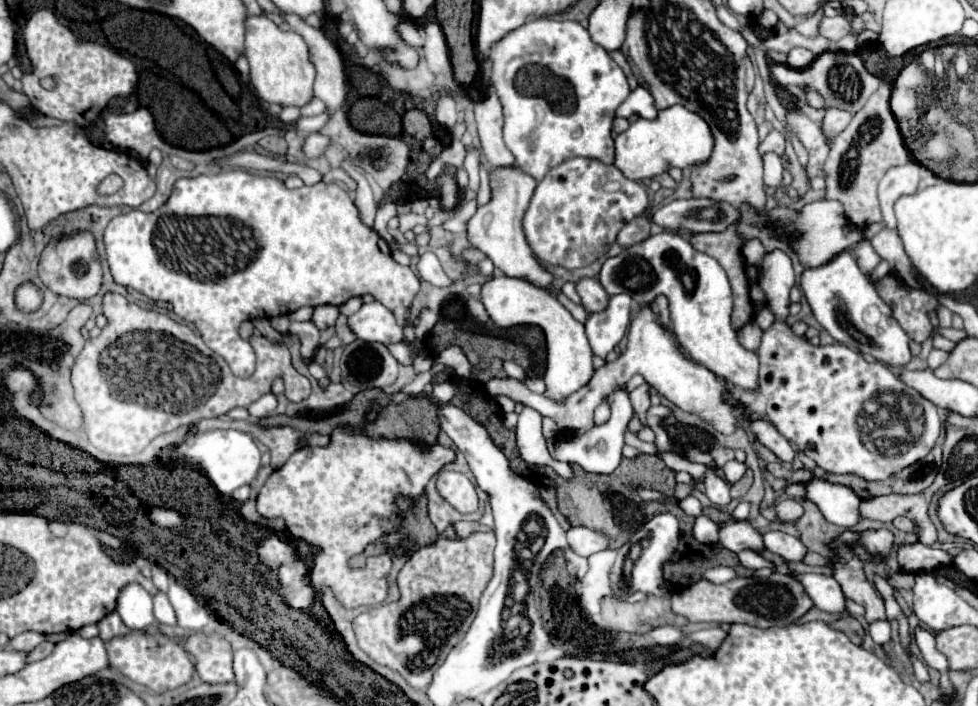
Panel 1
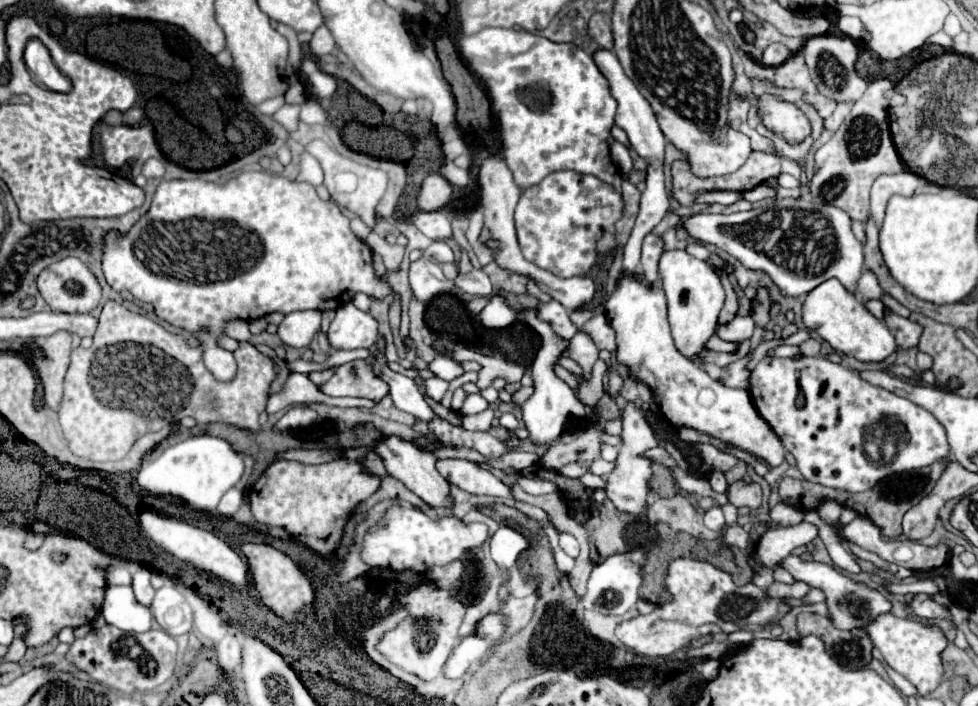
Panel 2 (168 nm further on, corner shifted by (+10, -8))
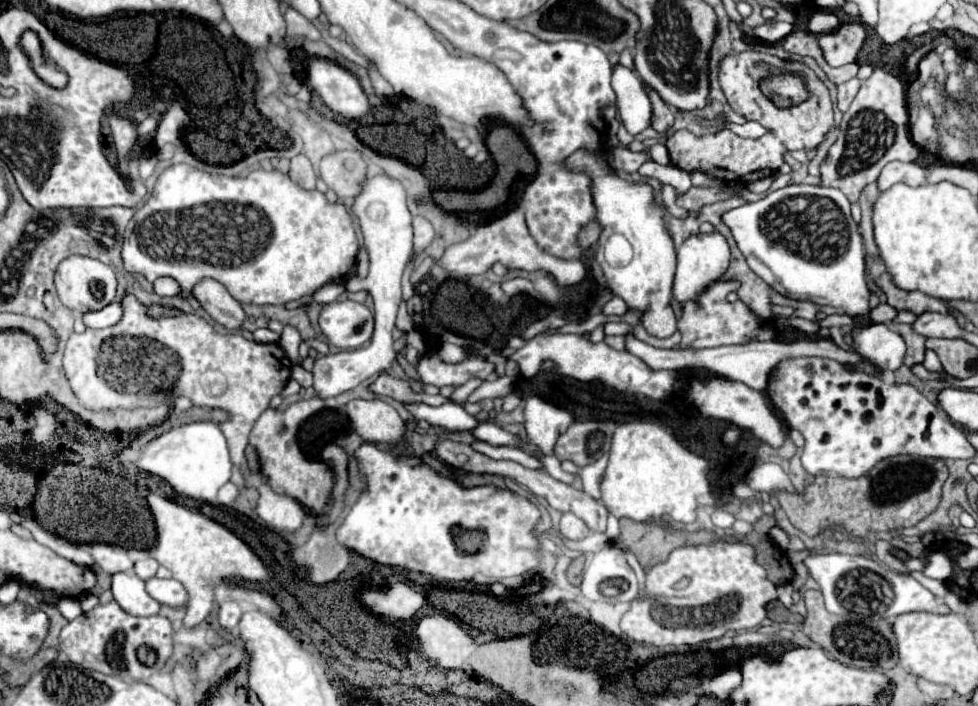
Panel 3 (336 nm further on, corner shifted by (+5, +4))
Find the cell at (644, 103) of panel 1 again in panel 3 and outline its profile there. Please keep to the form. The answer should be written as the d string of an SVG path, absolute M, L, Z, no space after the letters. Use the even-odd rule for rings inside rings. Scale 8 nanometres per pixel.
M613 65L613 89L617 95L617 109L625 129L639 135L651 127L651 99L643 87L641 77L623 65Z

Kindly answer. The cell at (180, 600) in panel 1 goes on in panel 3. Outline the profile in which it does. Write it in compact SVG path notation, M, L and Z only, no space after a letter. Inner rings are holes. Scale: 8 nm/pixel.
M153 577L147 581L147 591L161 605L167 605L173 609L185 609L189 603L189 593L177 579Z

